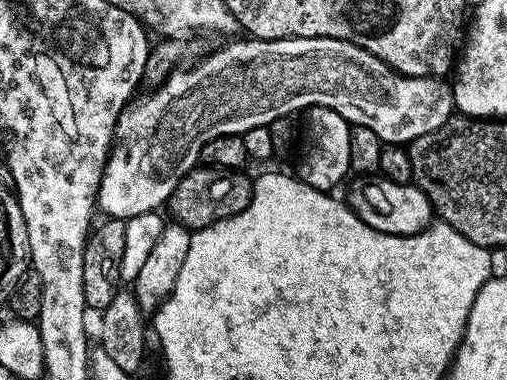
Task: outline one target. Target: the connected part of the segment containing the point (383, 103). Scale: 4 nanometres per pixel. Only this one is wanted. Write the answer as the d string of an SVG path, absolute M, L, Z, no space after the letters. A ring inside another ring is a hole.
M286 37L285 39L277 39L276 41L256 41L254 39L243 39L247 41L235 40L239 39L228 40L231 41L228 45L223 45L216 53L209 54L204 61L197 62L192 69L176 68L167 74L158 88L149 92L151 94L148 97L141 98L142 96L140 96L138 99L132 100L127 108L123 110L123 114L119 117L119 122L115 124L115 140L108 152L107 164L103 166L103 178L99 183L99 191L97 194L98 208L102 212L104 209L107 212L104 214L108 218L126 219L128 217L156 212L160 207L166 206L167 201L177 187L177 183L181 183L184 175L190 169L196 168L200 164L198 153L201 151L201 147L205 147L205 143L209 143L209 139L217 139L221 135L242 135L262 125L269 127L278 117L291 117L295 115L298 109L300 111L306 111L315 105L329 107L333 111L337 111L337 115L341 115L352 126L360 125L361 127L369 127L369 131L374 131L384 143L401 146L406 146L413 139L417 139L421 135L429 135L433 131L440 129L450 119L455 109L455 95L452 86L446 80L437 77L405 77L402 73L396 73L395 70L390 69L381 59L377 59L377 55L373 55L369 51L365 51L348 41L329 39L328 37Z

